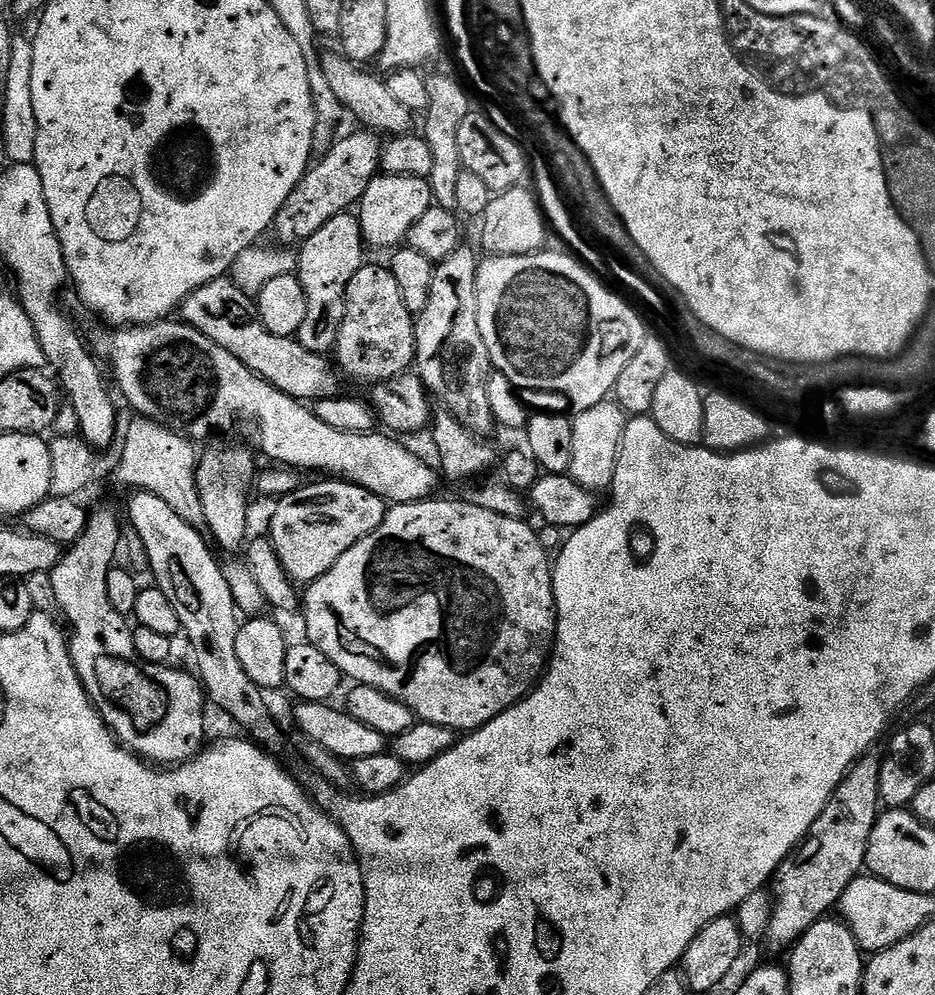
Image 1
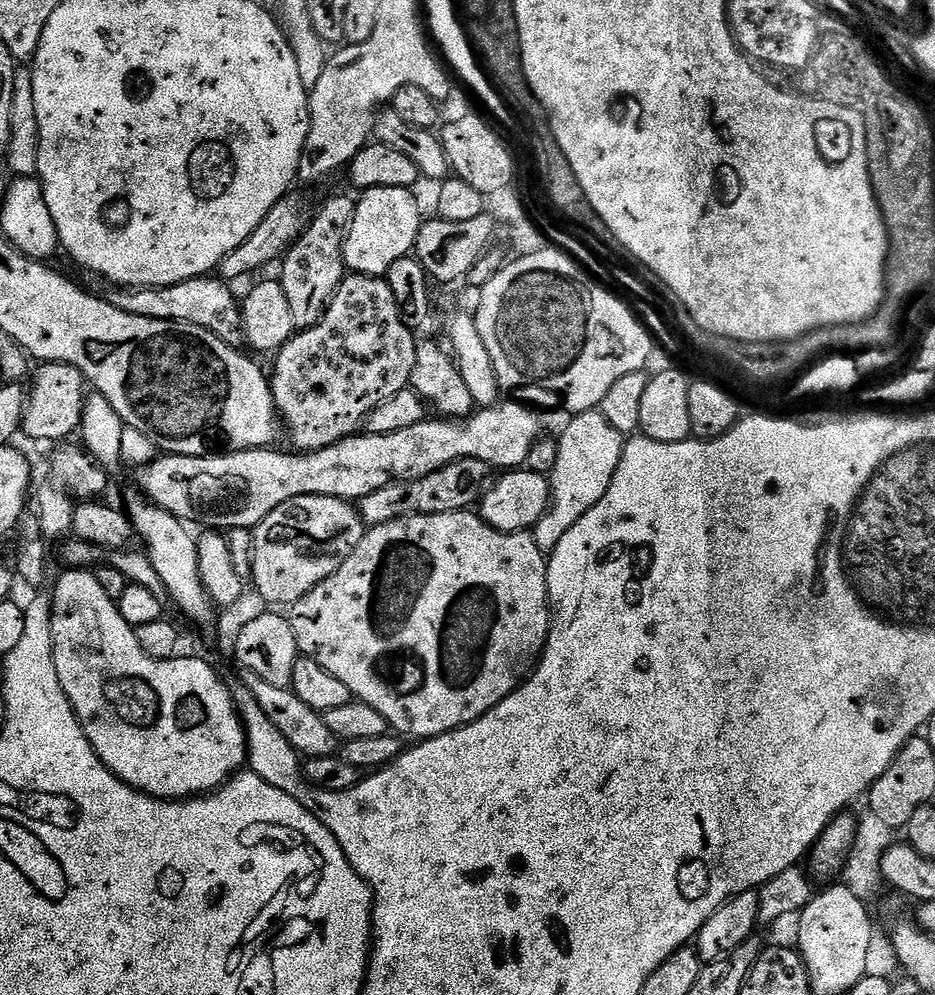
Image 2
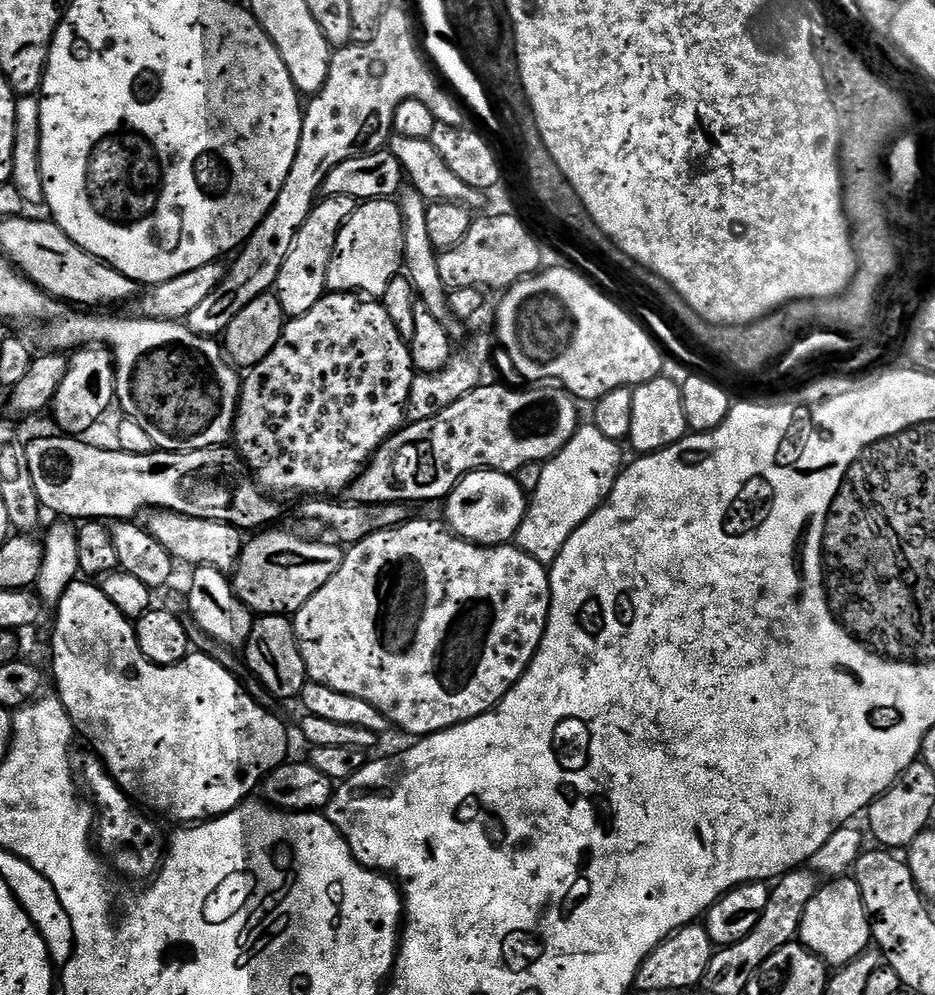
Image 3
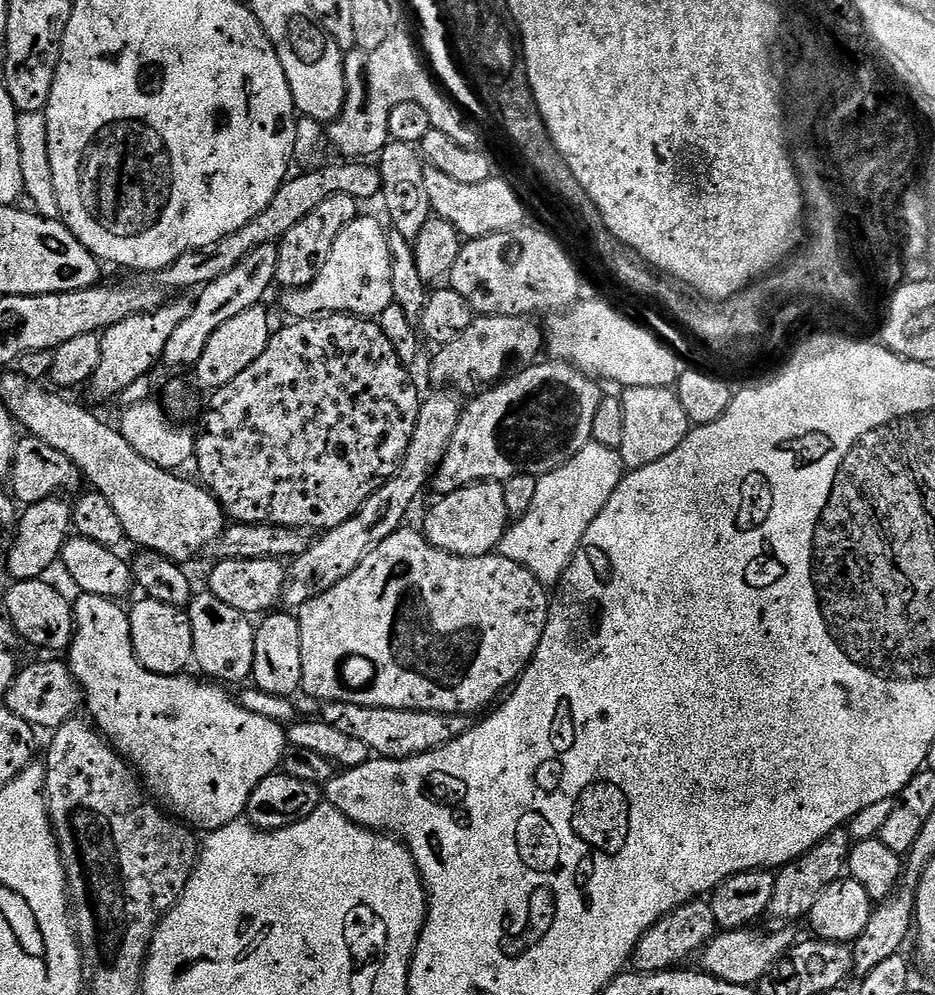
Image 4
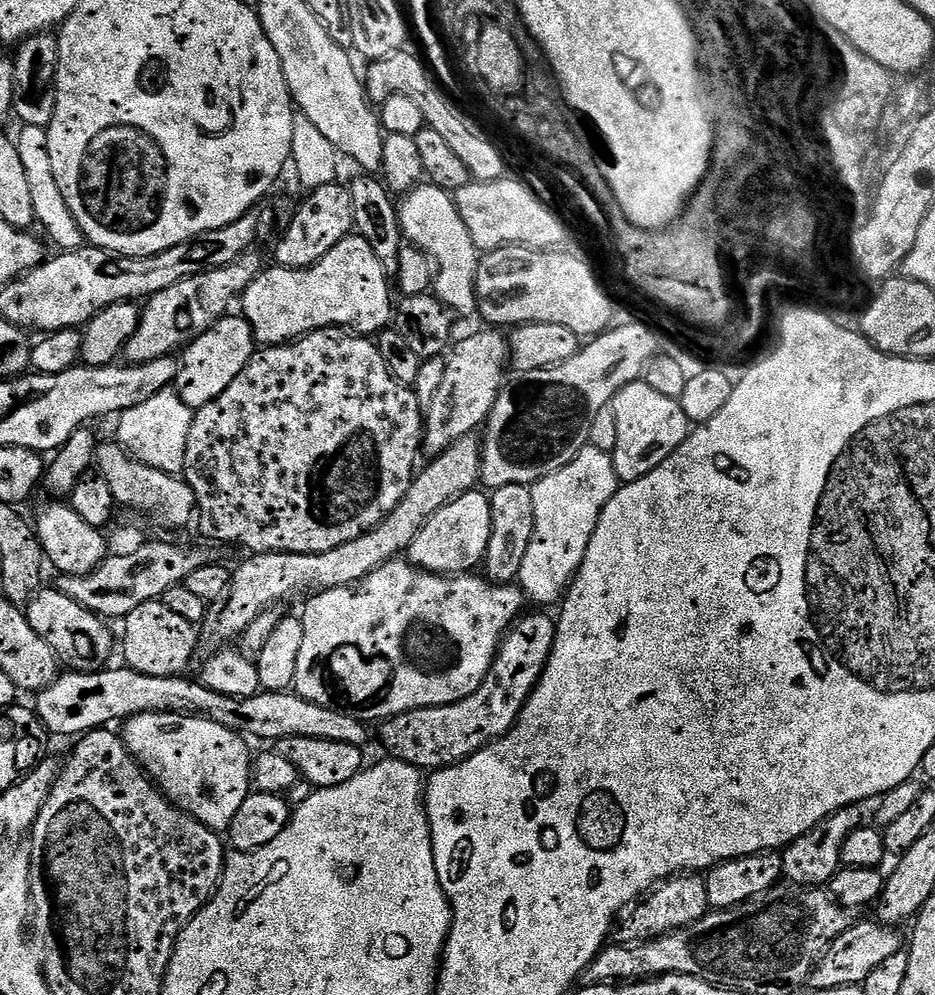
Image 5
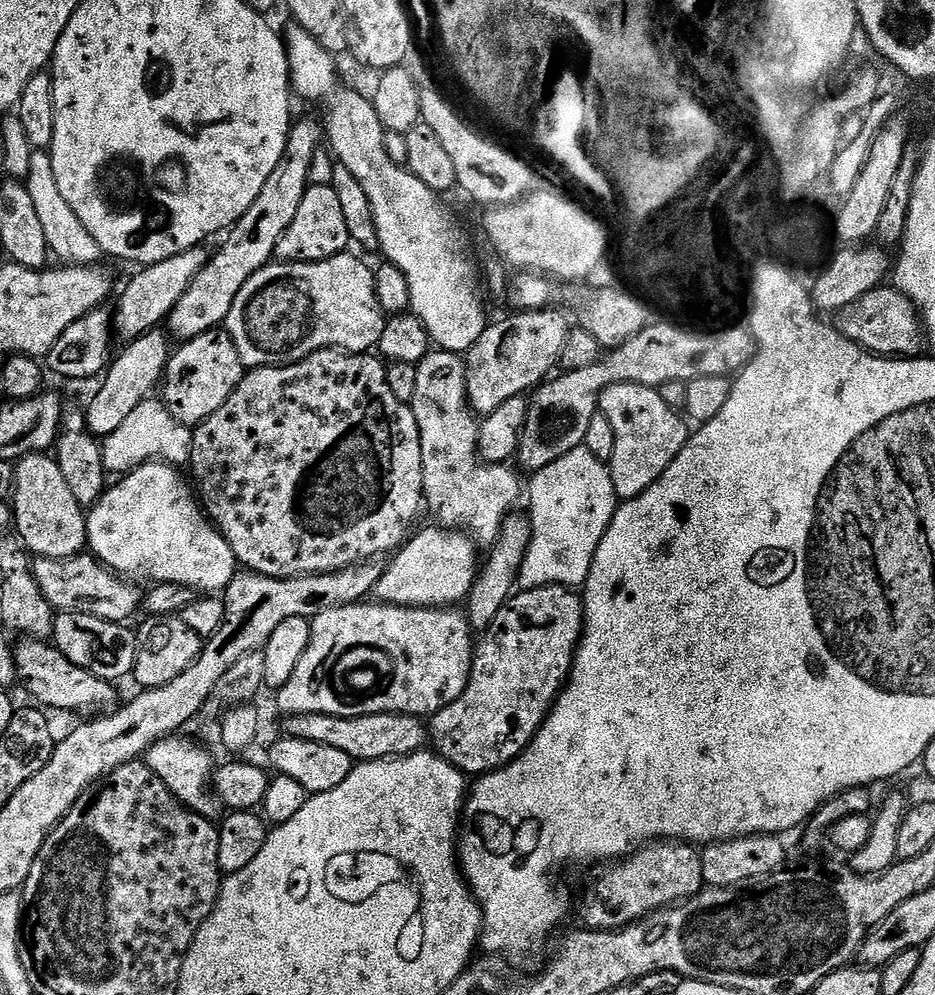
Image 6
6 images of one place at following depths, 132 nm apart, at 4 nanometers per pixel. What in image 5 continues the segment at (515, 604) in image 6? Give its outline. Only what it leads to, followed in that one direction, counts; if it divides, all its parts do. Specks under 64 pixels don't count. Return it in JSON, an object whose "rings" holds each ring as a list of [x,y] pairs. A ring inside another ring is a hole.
{"rings":[[[536,610],[533,616],[521,615],[516,623],[505,632],[503,640],[500,641],[500,650],[496,653],[496,660],[492,663],[490,674],[484,679],[482,686],[474,690],[474,694],[453,704],[410,710],[383,721],[379,728],[380,740],[384,743],[385,750],[388,751],[385,753],[393,760],[413,764],[415,768],[421,770],[439,770],[451,768],[453,764],[461,764],[463,760],[470,758],[493,740],[502,739],[515,726],[517,718],[520,717],[520,711],[524,709],[530,694],[540,683],[546,662],[552,653],[556,637],[556,621],[551,615],[543,616],[540,612],[543,611]]]}

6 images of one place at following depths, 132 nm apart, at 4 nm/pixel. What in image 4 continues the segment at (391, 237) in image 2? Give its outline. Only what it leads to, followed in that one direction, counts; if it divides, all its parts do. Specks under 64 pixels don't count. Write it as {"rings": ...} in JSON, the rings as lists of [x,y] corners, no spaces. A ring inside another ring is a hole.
{"rings":[[[357,215],[356,219],[345,224],[344,229],[334,238],[334,250],[330,250],[330,258],[326,258],[326,266],[305,288],[294,288],[283,293],[284,308],[289,317],[307,320],[310,316],[319,316],[326,312],[349,312],[351,316],[378,318],[386,306],[394,303],[390,286],[390,246],[388,245],[389,229],[383,228],[372,216]]]}

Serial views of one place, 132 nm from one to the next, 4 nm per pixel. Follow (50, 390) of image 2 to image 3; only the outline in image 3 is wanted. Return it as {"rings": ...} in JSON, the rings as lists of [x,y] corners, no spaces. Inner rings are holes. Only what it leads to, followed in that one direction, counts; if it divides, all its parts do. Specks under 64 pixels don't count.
{"rings":[[[89,346],[73,351],[68,356],[68,369],[66,370],[66,378],[62,378],[62,384],[58,386],[58,390],[54,394],[50,405],[50,413],[56,419],[56,424],[61,433],[83,437],[84,432],[88,432],[104,415],[108,412],[108,407],[113,407],[116,398],[116,365],[112,357],[111,351],[104,346]]]}

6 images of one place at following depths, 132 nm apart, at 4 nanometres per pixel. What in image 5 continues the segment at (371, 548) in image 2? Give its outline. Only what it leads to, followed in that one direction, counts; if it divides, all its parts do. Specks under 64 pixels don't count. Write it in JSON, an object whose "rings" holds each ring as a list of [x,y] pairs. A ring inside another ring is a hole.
{"rings":[[[404,558],[387,560],[381,568],[374,570],[359,584],[350,584],[347,588],[330,588],[319,594],[309,595],[308,598],[308,605],[305,606],[304,612],[302,611],[304,633],[302,634],[302,650],[298,653],[294,691],[297,696],[306,698],[318,706],[326,706],[330,710],[357,716],[359,720],[365,722],[373,722],[372,720],[383,722],[403,712],[453,704],[474,694],[474,690],[478,690],[478,686],[482,686],[482,682],[490,674],[505,632],[516,623],[518,617],[525,611],[524,604],[526,605],[526,597],[515,583],[493,583],[480,574],[441,576],[435,572],[425,572],[424,569],[416,567]]]}

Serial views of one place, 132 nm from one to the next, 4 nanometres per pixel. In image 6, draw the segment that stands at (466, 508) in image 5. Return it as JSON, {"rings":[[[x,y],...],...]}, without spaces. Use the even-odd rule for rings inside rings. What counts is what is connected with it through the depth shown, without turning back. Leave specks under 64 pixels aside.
{"rings":[[[435,527],[417,531],[389,559],[393,560],[387,561],[374,593],[379,603],[400,604],[403,608],[446,608],[468,600],[478,577],[477,545],[459,530]]]}

